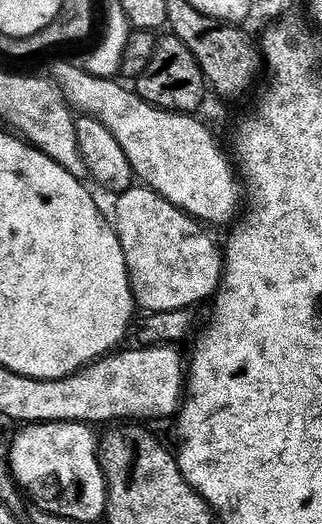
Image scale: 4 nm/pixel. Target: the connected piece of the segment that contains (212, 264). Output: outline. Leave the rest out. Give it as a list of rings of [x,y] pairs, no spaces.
[[[133,186],[119,193],[116,200],[116,220],[114,227],[116,236],[122,246],[122,254],[126,258],[128,277],[132,283],[132,292],[136,295],[136,303],[145,313],[165,312],[166,310],[182,310],[196,308],[203,300],[211,301],[215,297],[220,281],[226,271],[224,267],[225,253],[207,236],[201,225],[188,216],[180,208],[175,208],[169,200],[162,198],[152,188]]]

